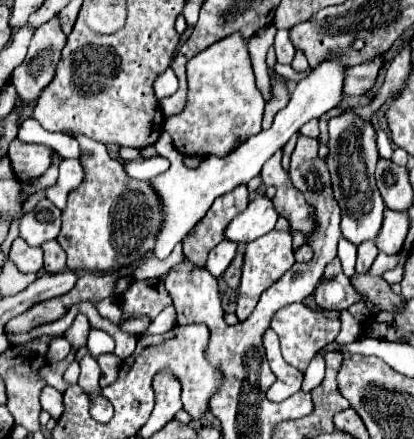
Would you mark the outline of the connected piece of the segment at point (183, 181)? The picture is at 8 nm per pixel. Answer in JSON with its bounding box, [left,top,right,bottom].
[149,53,347,259]

